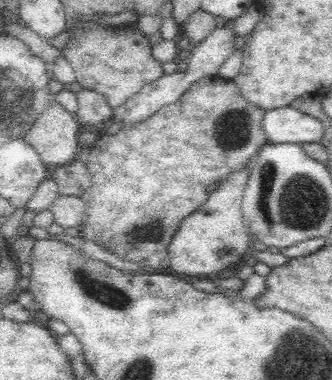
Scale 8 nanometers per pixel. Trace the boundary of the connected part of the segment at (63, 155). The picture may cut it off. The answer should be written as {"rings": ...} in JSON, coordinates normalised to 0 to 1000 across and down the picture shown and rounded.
{"rings":[[[157,268],[151,284],[102,321],[78,353],[78,374],[108,389],[139,442],[217,426],[241,405],[235,332],[241,321],[187,274]]]}

